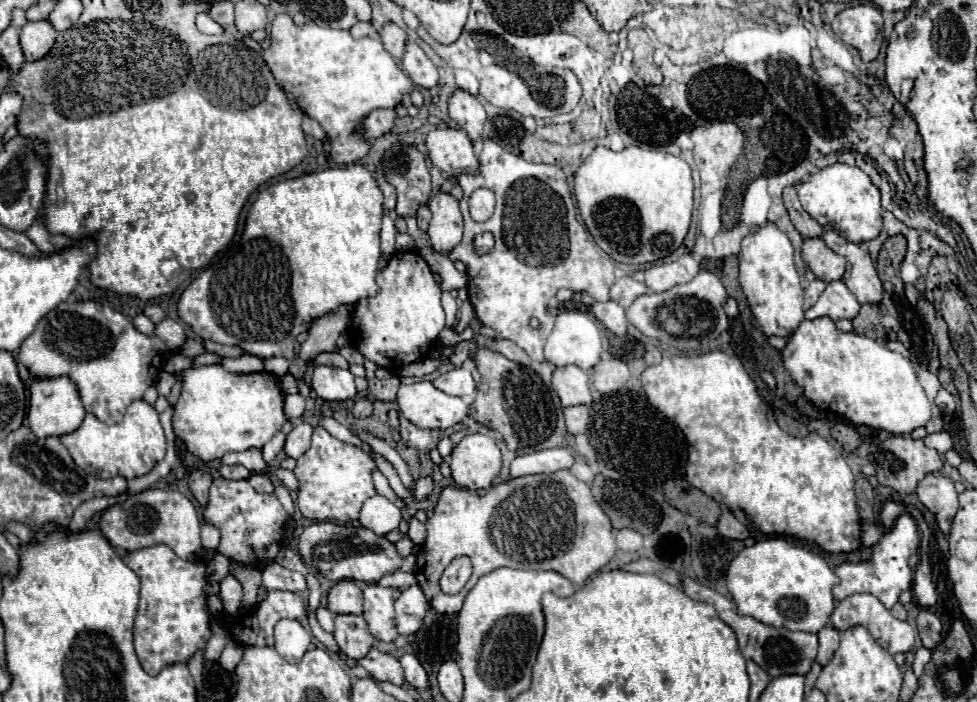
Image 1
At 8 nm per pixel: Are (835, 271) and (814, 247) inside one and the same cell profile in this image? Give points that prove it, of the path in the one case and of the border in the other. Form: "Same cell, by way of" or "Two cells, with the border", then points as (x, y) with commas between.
Same cell, by way of (831, 268)

